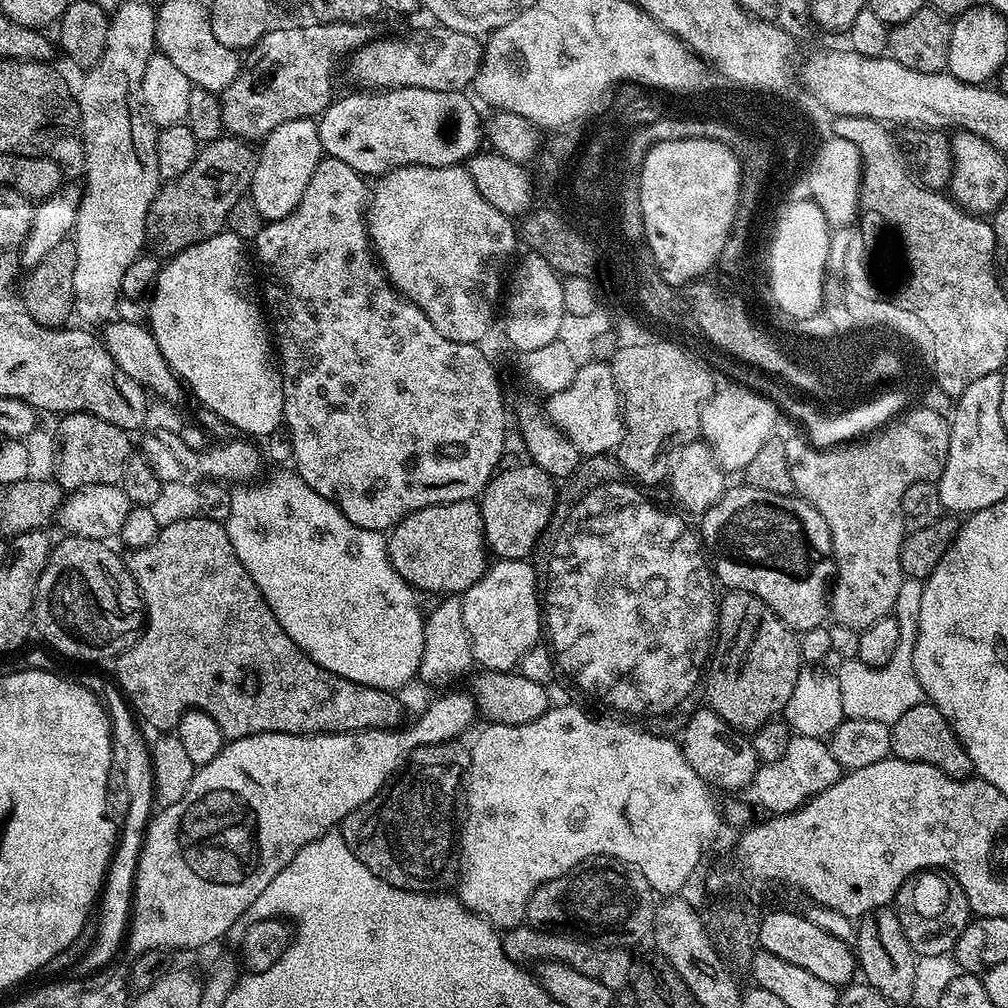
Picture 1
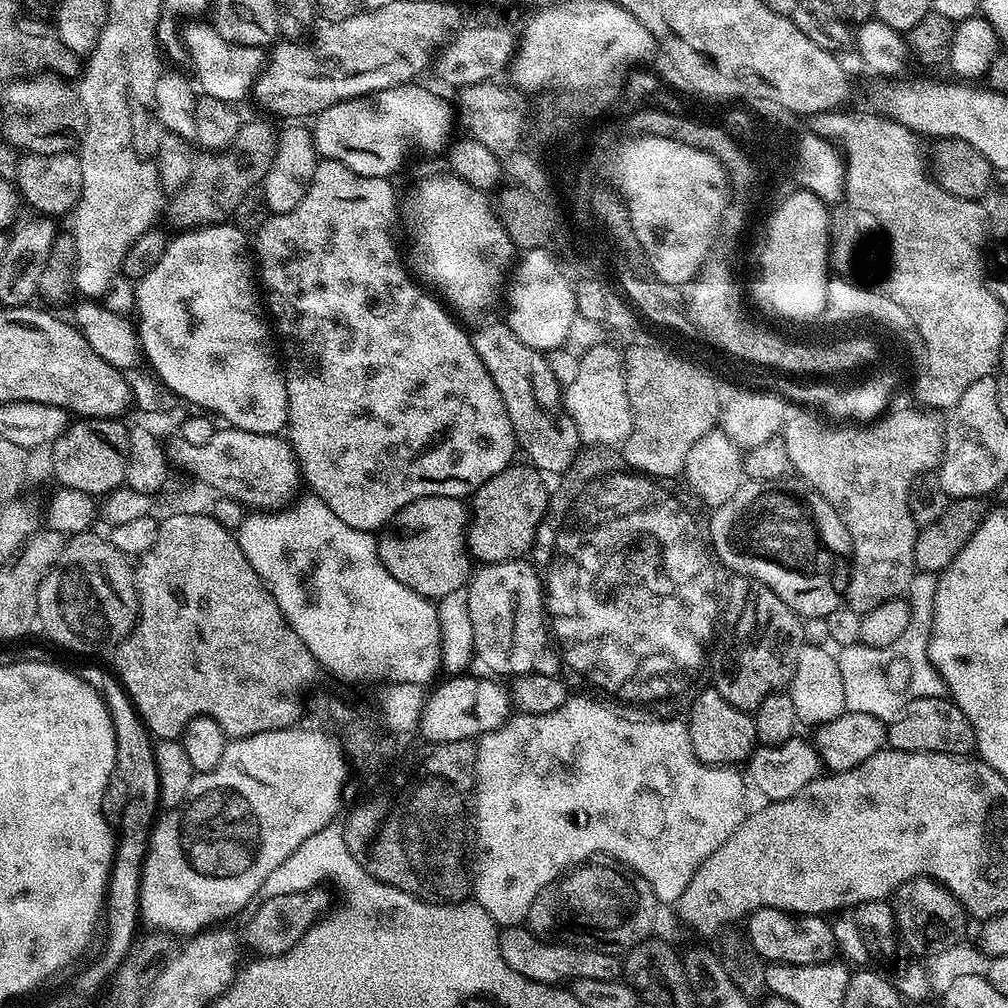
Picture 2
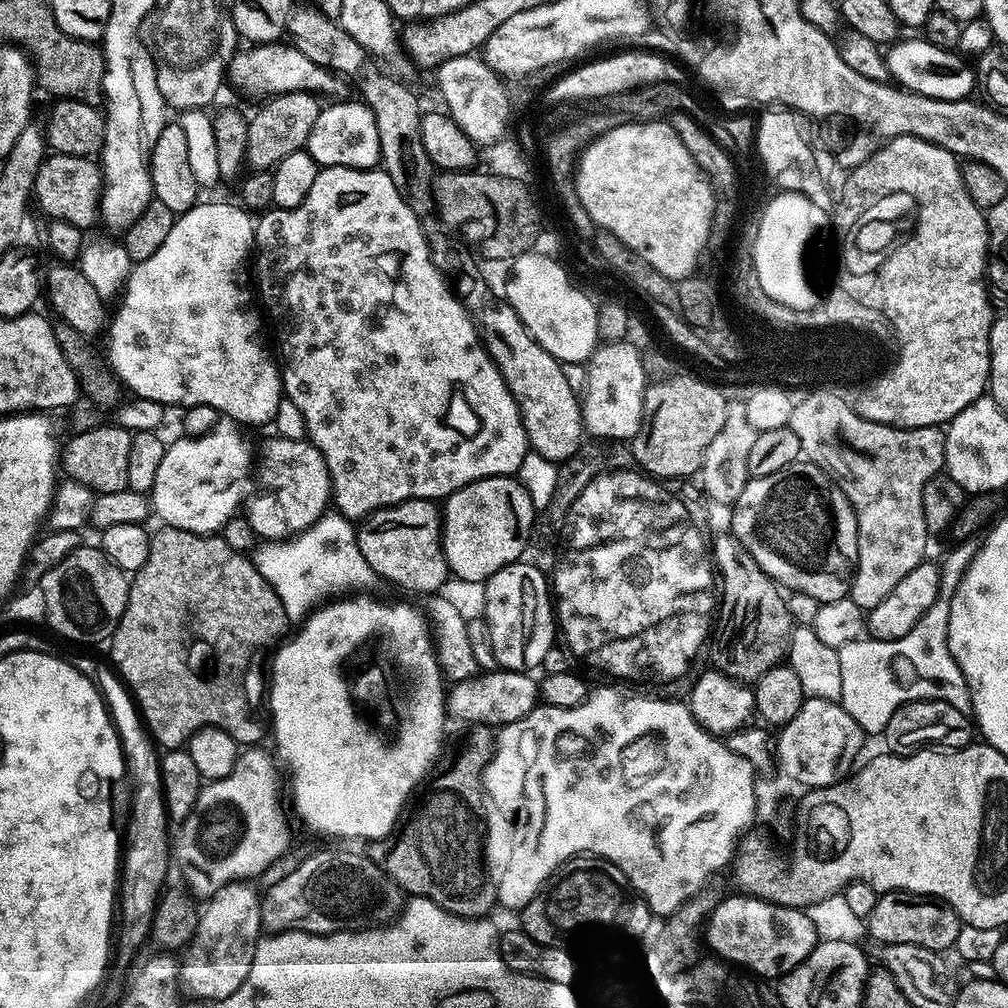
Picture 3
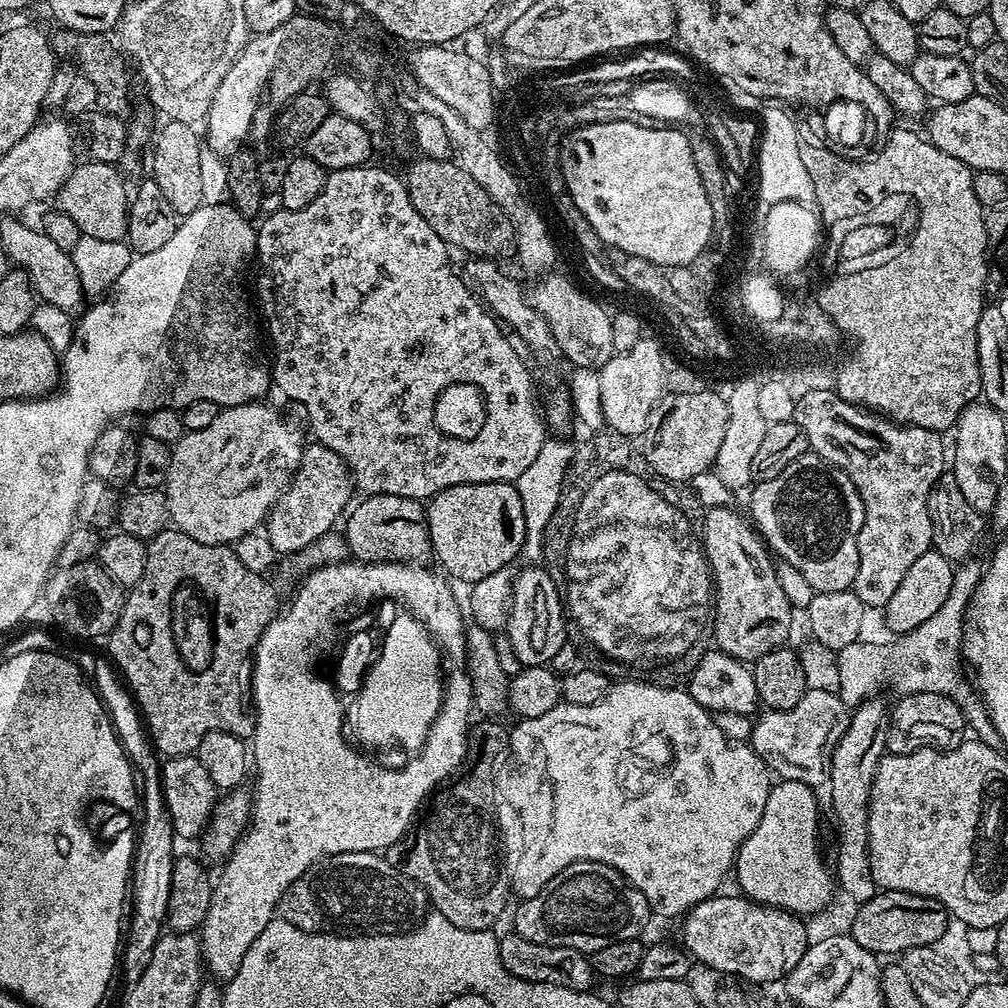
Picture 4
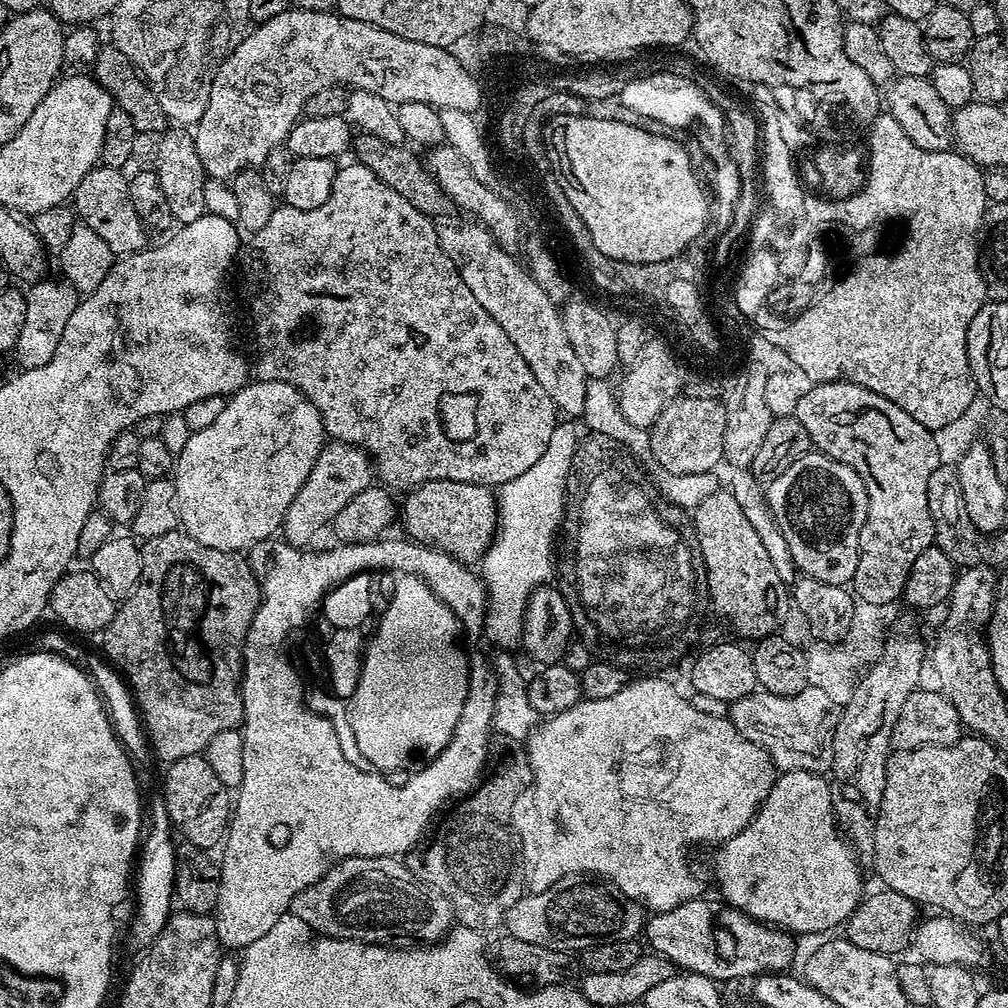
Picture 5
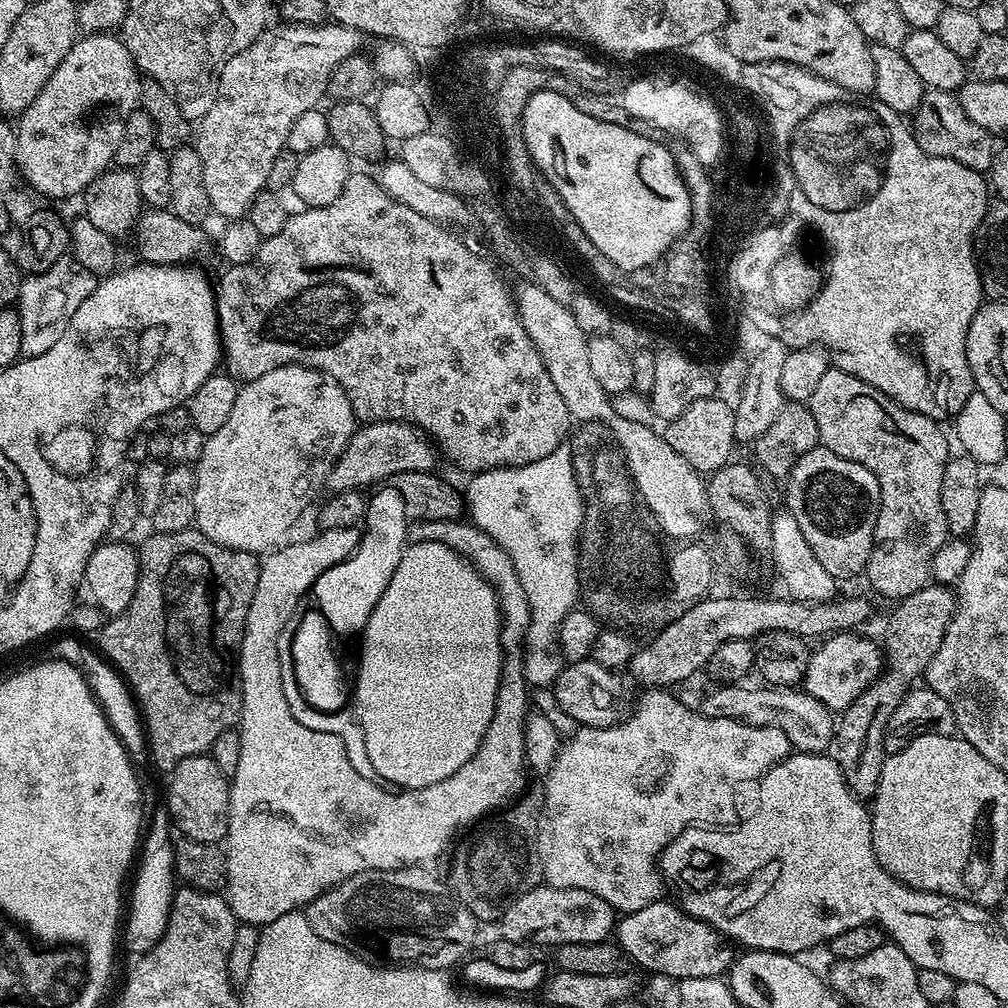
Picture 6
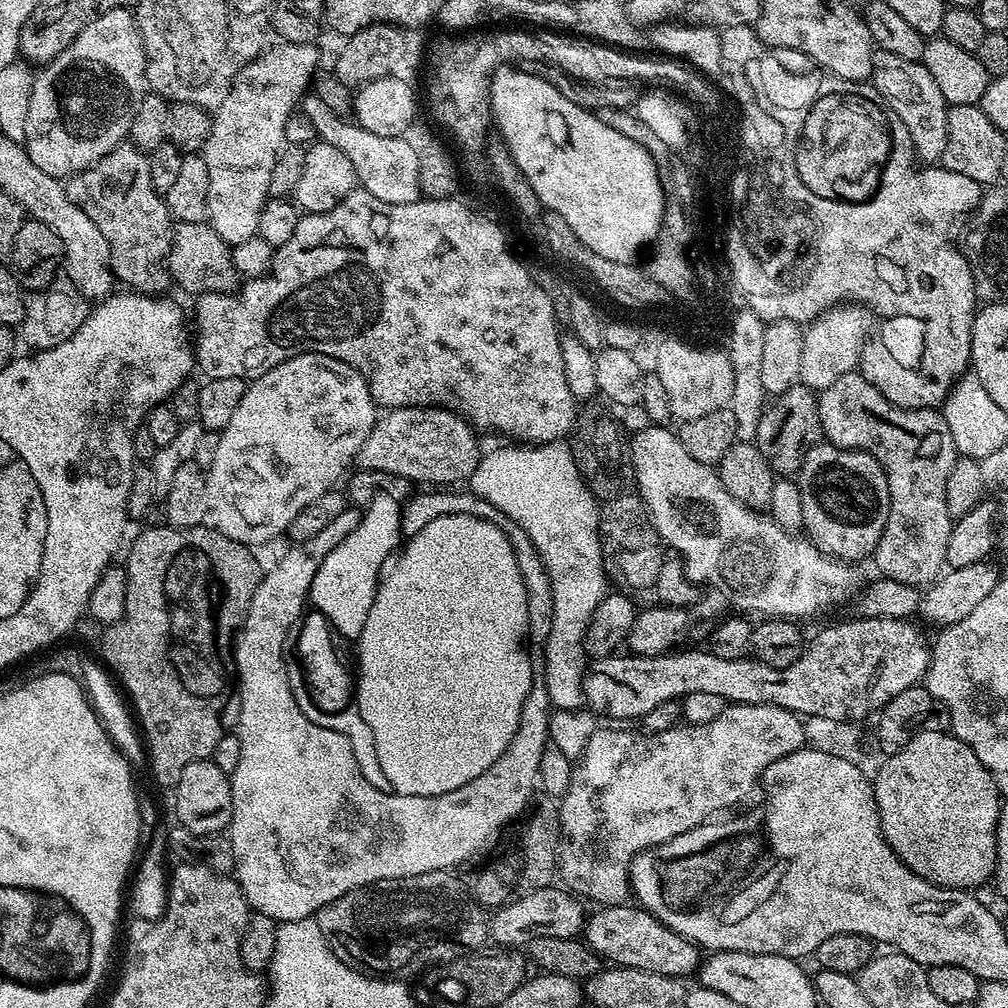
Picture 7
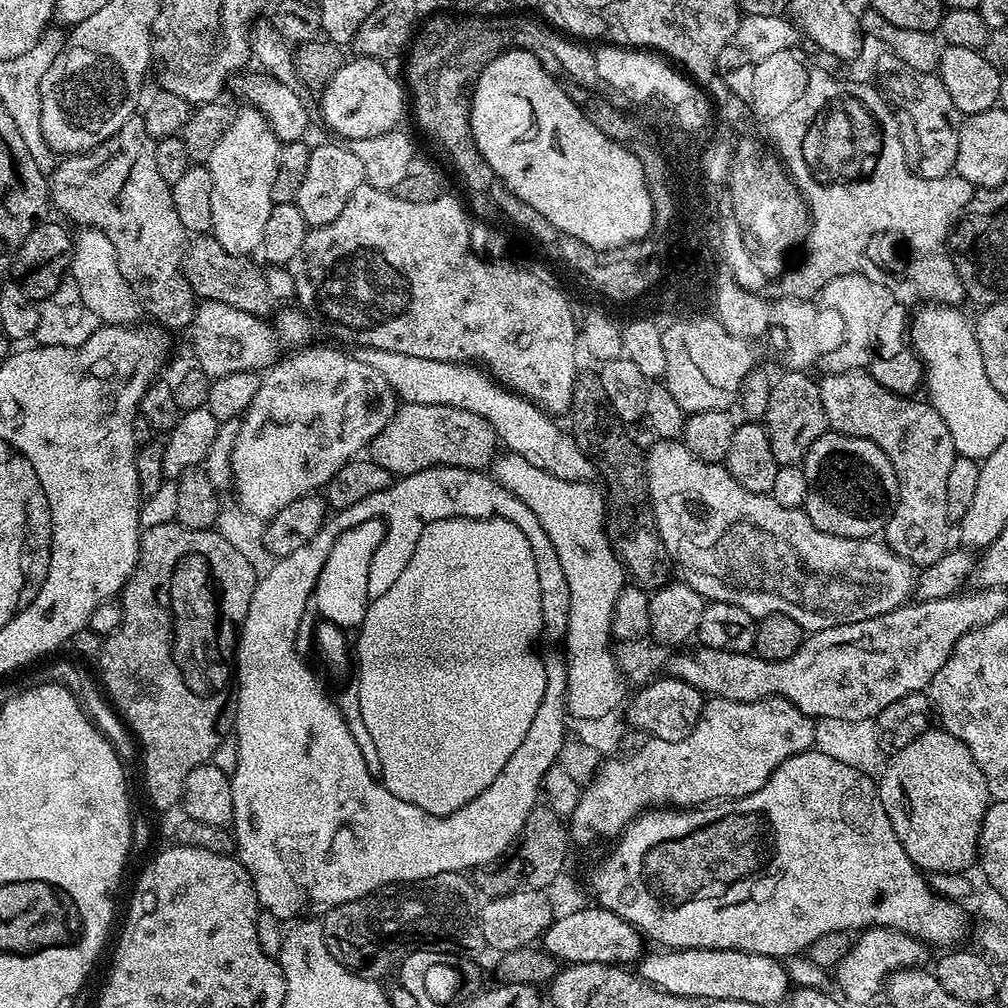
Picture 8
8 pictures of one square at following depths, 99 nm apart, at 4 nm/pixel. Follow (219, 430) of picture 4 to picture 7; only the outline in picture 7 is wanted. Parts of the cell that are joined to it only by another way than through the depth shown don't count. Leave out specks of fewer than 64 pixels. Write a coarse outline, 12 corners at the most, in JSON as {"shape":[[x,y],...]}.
{"shape":[[354,366],[248,384],[206,469],[211,527],[283,537],[374,430]]}

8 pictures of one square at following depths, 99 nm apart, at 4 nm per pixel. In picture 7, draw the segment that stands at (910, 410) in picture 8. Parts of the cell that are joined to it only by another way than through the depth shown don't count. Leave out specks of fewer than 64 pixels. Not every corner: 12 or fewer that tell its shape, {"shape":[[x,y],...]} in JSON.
{"shape":[[859,371],[818,396],[827,443],[890,486],[879,575],[946,568],[958,459],[935,408],[899,408]]}

